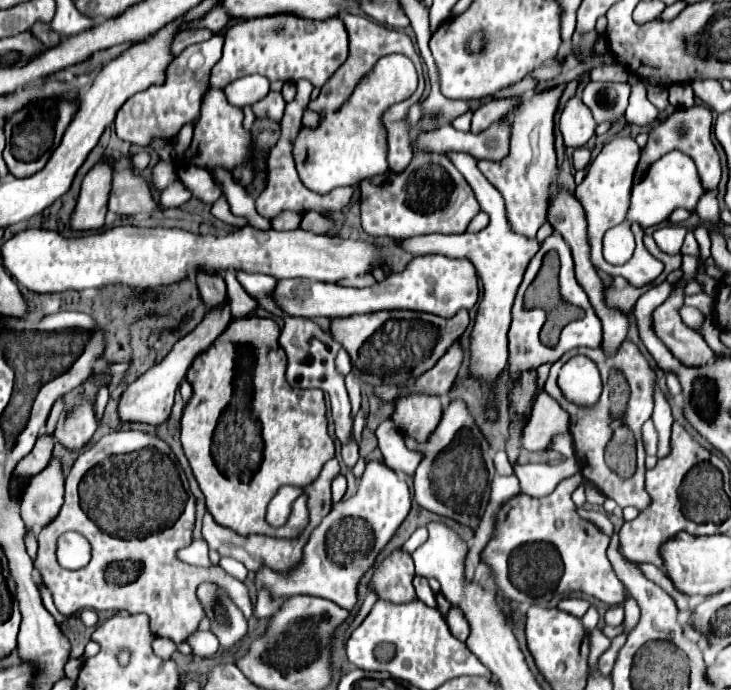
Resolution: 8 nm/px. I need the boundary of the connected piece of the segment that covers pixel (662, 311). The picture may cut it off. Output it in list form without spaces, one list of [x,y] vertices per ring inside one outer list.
[[[678,285],[676,291],[652,313],[652,329],[676,359],[686,365],[704,365],[712,361],[714,353],[702,335],[686,327],[678,315],[684,301],[682,287],[684,285]]]

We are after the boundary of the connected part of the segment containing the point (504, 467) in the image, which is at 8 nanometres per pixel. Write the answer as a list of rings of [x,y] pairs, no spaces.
[[[504,451],[496,453],[494,465],[496,465],[496,473],[498,473],[498,475],[512,475],[512,473],[514,473],[514,471],[510,469],[510,461],[508,461],[508,457],[506,457]]]

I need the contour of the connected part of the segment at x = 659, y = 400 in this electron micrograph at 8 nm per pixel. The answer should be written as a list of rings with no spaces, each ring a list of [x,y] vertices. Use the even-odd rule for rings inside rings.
[[[656,387],[654,393],[654,413],[652,413],[652,421],[656,425],[656,431],[660,435],[660,443],[658,443],[658,457],[666,457],[666,453],[670,453],[670,429],[672,429],[672,411],[670,405],[666,401],[666,397],[662,395],[662,391]]]

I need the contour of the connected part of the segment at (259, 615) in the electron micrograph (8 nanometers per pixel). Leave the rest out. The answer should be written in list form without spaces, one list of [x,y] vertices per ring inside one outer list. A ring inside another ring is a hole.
[[[260,591],[258,593],[258,601],[256,601],[256,605],[254,605],[254,617],[256,619],[266,619],[266,617],[270,617],[274,611],[278,611],[278,607],[280,607],[280,601],[270,601],[270,597],[268,597],[268,593],[266,591]]]

